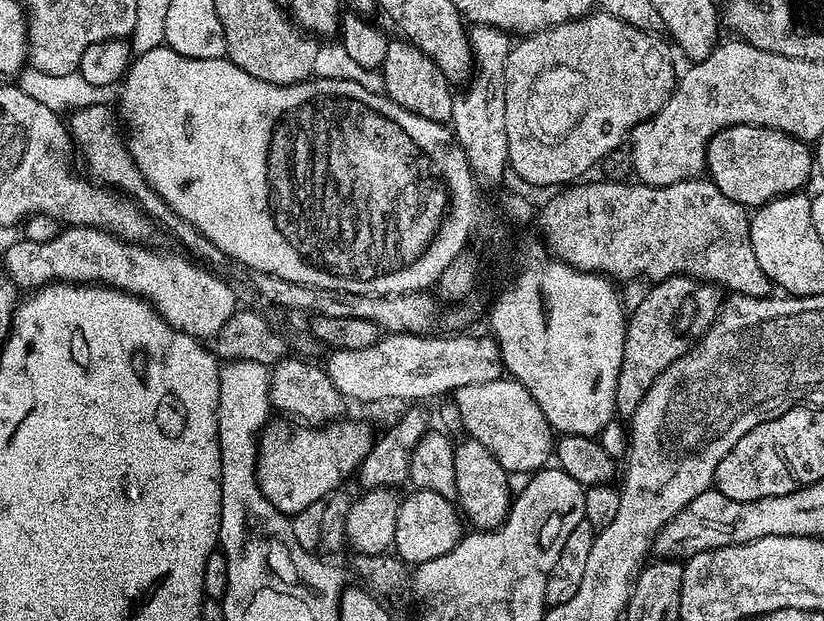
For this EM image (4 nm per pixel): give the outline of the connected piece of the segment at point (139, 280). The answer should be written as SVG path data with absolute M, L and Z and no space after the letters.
M68 226L63 229L63 231L58 234L56 238L50 240L50 242L32 242L25 238L19 238L9 246L4 252L4 268L8 271L7 278L11 283L18 287L20 290L25 290L25 288L30 288L28 290L39 290L45 286L55 284L57 282L63 282L65 284L76 284L79 286L103 286L106 288L116 288L119 292L125 292L129 296L139 297L140 300L144 301L148 305L151 305L153 311L162 317L165 322L168 323L174 330L179 332L185 332L191 336L197 338L211 338L216 335L218 330L222 330L222 326L226 326L226 322L230 317L232 317L233 312L237 311L238 304L236 304L236 296L232 293L231 288L218 277L214 276L210 272L206 272L202 268L198 268L191 259L185 258L183 255L180 256L163 256L160 252L151 252L150 249L144 248L148 246L143 246L138 242L127 242L125 240L119 240L116 236L109 235L108 232L101 231L100 228L77 228L75 226Z

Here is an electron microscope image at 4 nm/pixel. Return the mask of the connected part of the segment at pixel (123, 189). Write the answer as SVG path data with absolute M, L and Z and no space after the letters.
M106 105L87 106L85 109L78 109L71 113L70 135L79 155L81 152L84 155L85 162L88 163L89 170L87 169L87 171L97 181L103 182L105 185L111 186L123 195L135 200L157 225L165 224L180 239L180 244L185 248L185 250L183 249L185 253L193 252L193 254L188 254L193 257L198 256L204 260L221 259L222 253L218 250L218 246L214 246L214 242L207 240L197 228L190 226L190 222L186 222L178 214L174 214L174 210L170 210L167 202L142 178L138 166L131 154L128 153L128 147L121 131L118 129L118 122L111 107Z

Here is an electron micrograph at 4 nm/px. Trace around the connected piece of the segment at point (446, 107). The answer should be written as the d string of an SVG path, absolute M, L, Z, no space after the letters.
M403 38L389 39L382 75L384 95L390 97L398 106L442 125L451 121L453 85L446 78L446 74L438 70L436 63L413 44Z

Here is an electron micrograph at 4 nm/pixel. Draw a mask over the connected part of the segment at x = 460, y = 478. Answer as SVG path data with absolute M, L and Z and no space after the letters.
M468 438L465 444L457 443L453 447L454 478L456 479L456 495L458 508L466 517L467 523L476 530L495 530L508 516L514 493L508 488L509 472L482 446L482 442Z

